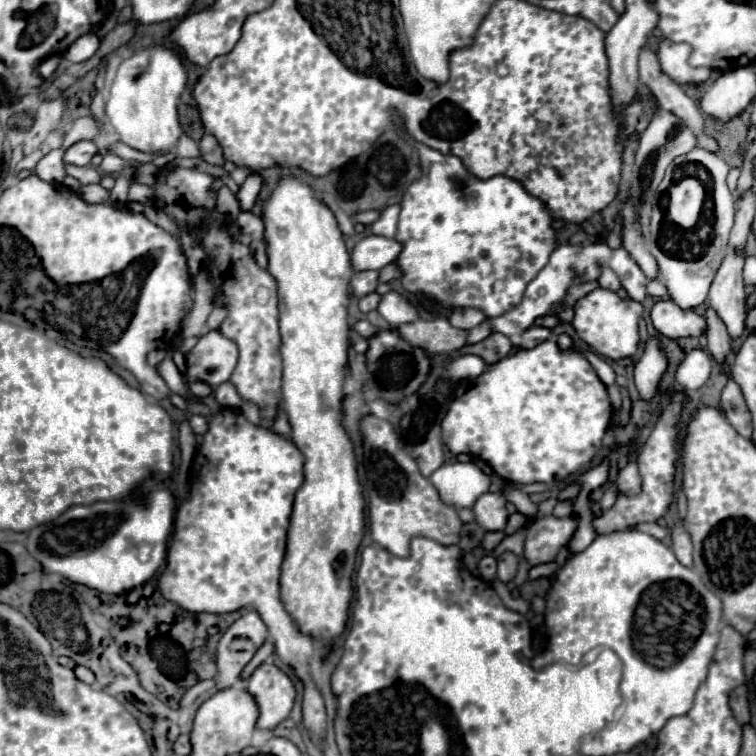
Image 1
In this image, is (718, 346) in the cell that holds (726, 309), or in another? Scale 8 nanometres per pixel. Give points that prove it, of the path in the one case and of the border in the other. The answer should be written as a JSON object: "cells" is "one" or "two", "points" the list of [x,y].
{"cells":"two","points":[[707,305],[717,311],[717,315],[723,320],[729,335],[734,340]]}

